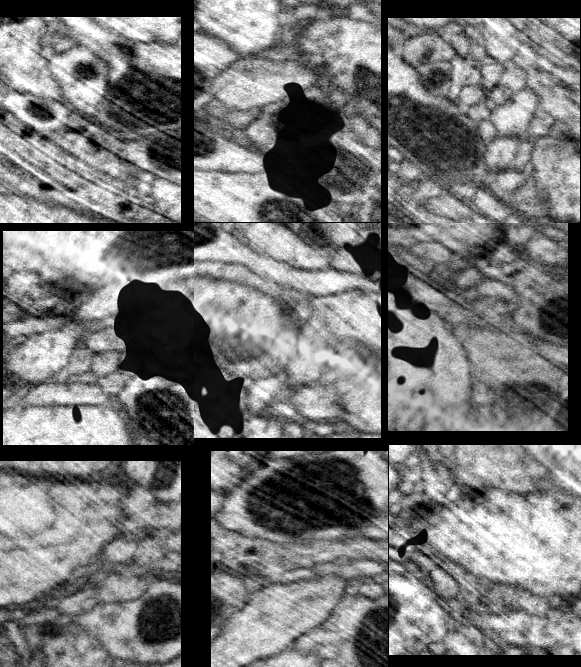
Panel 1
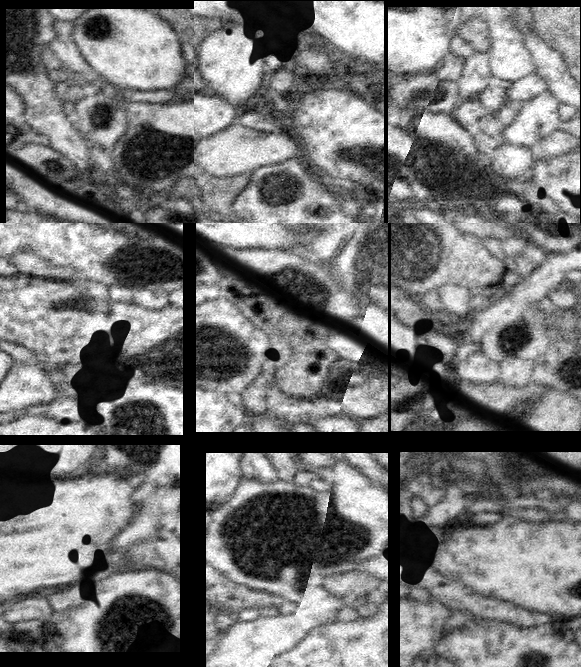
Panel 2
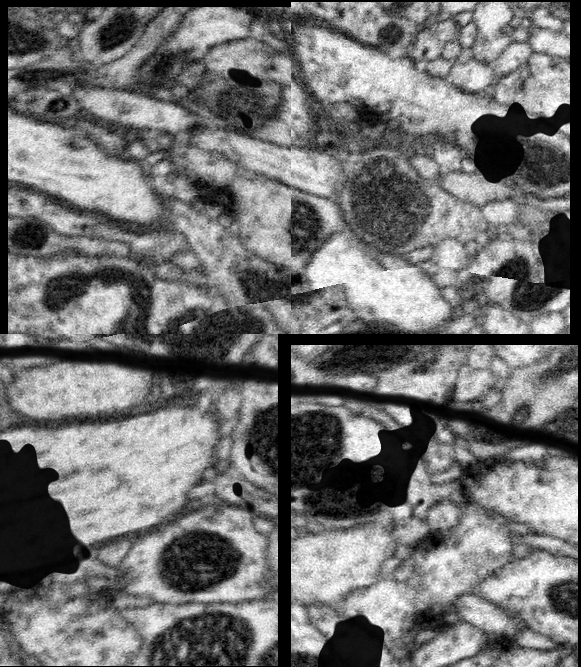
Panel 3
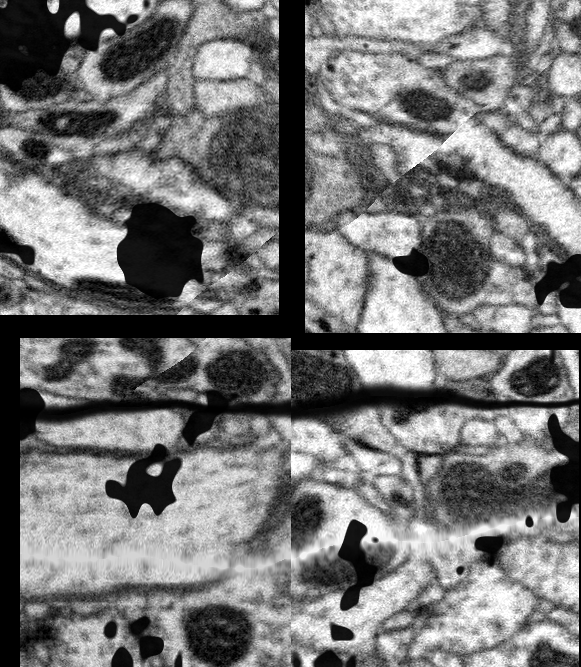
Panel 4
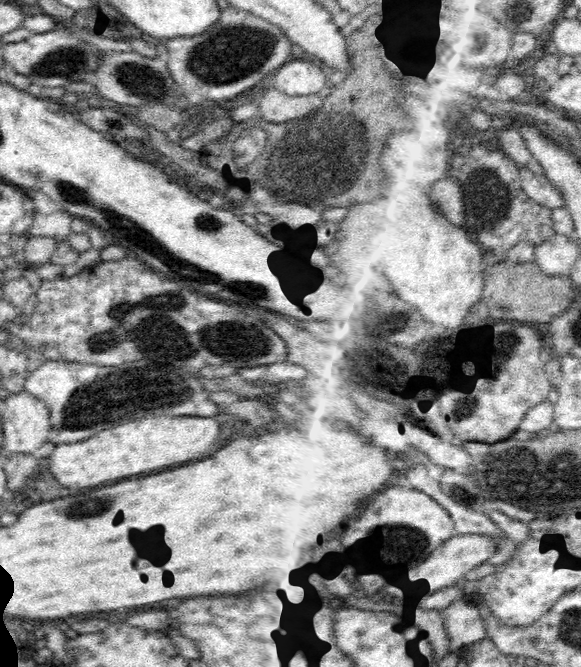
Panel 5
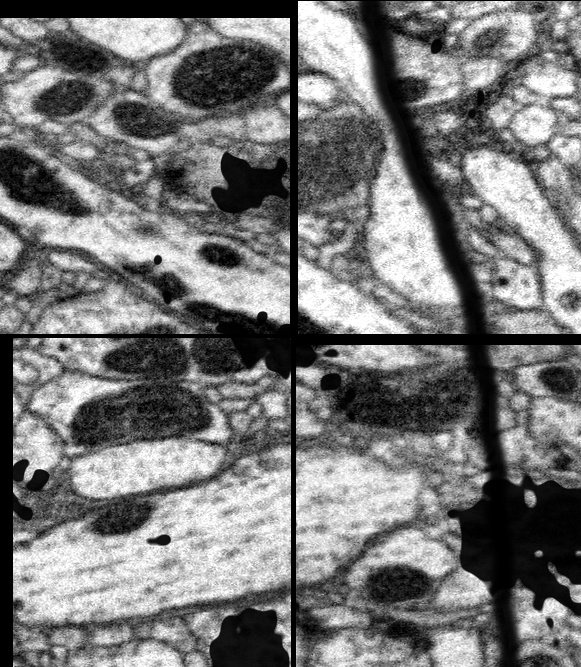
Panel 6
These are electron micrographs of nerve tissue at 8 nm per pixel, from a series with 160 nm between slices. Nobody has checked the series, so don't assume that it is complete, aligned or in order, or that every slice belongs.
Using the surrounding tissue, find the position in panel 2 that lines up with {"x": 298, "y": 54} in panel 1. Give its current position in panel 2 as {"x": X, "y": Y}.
{"x": 271, "y": 122}

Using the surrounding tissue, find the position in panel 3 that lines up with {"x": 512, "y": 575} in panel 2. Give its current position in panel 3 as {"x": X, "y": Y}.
{"x": 540, "y": 514}

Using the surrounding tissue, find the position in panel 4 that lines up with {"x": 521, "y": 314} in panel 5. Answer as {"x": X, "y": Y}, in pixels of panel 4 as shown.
{"x": 470, "y": 376}

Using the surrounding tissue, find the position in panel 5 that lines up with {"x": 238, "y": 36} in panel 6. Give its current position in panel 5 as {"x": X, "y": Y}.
{"x": 256, "y": 9}

